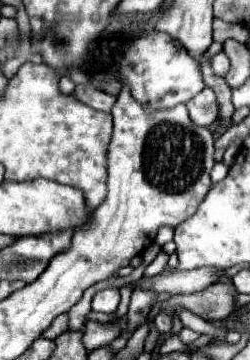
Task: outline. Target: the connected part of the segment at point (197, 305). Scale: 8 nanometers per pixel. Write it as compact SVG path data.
M214 283L204 291L192 295L174 295L168 299L170 309L188 309L202 319L220 321L232 315L234 309L234 287L226 283Z

